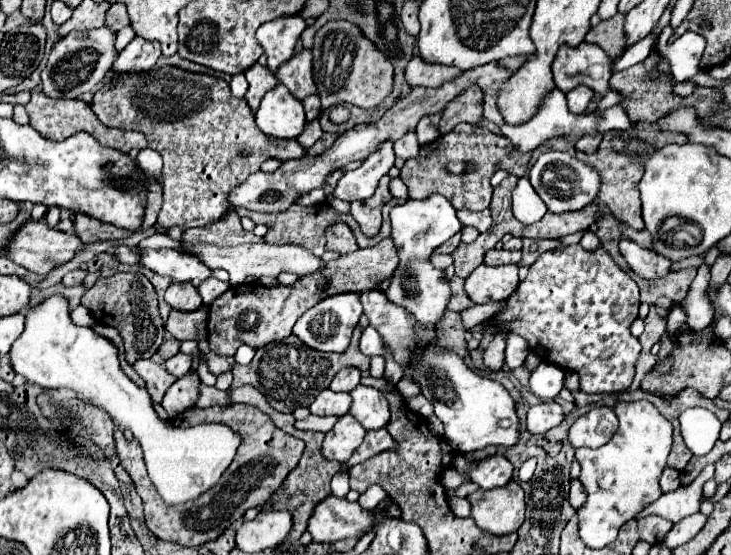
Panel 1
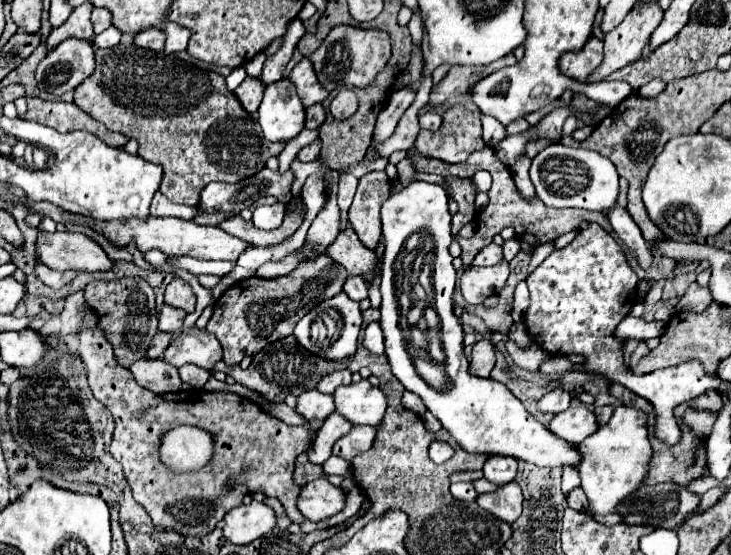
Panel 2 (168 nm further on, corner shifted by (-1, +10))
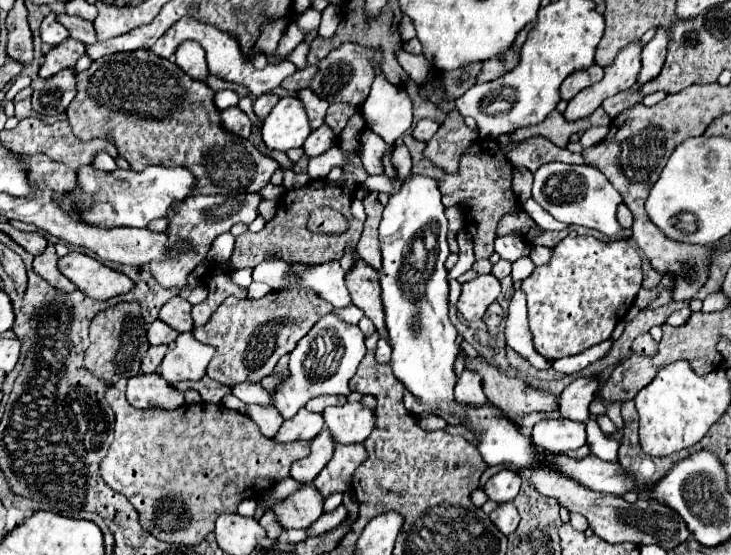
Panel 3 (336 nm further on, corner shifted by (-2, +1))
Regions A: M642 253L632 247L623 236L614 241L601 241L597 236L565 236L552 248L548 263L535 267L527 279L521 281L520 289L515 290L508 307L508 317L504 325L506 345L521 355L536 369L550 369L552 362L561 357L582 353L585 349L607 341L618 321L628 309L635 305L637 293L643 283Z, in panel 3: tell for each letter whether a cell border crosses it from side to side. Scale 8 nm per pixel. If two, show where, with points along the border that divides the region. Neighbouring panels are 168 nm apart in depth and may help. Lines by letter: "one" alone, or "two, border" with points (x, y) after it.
A: two, border (521, 288), (525, 295), (526, 316), (532, 345), (540, 354), (552, 361)

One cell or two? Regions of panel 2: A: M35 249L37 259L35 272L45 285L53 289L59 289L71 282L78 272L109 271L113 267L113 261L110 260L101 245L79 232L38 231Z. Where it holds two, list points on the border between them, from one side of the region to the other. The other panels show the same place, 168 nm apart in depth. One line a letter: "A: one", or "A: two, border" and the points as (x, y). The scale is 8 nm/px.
A: two, border (37, 262), (43, 263), (52, 269), (74, 269), (78, 271)

